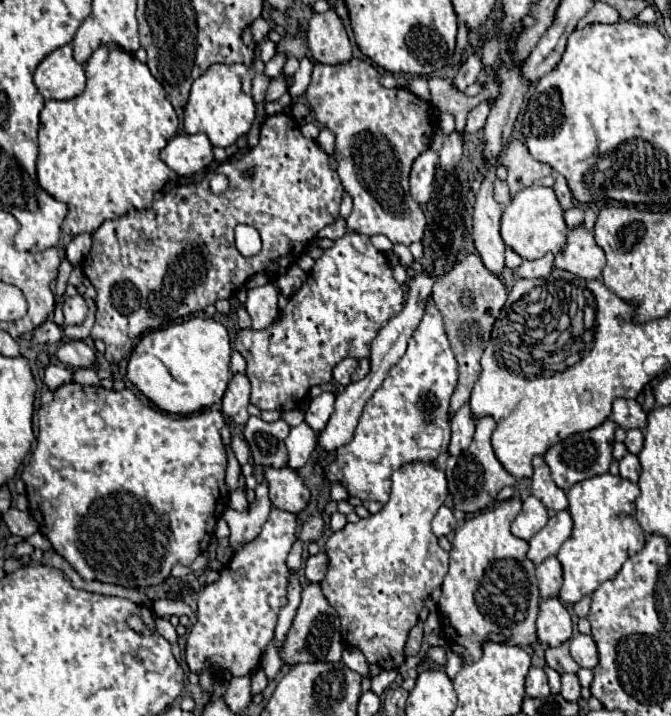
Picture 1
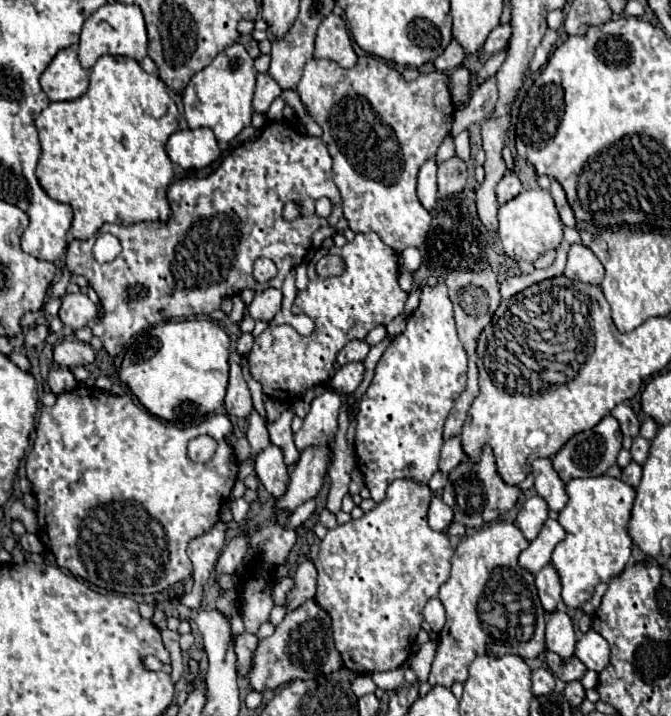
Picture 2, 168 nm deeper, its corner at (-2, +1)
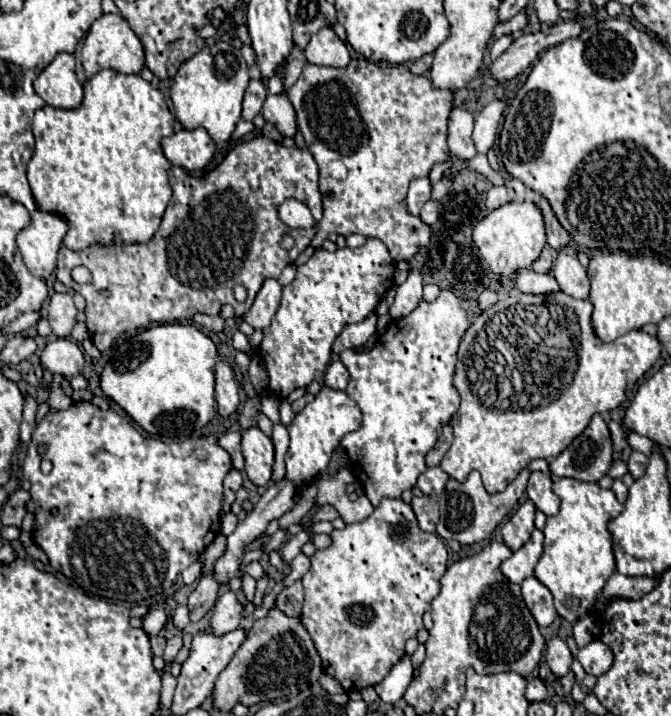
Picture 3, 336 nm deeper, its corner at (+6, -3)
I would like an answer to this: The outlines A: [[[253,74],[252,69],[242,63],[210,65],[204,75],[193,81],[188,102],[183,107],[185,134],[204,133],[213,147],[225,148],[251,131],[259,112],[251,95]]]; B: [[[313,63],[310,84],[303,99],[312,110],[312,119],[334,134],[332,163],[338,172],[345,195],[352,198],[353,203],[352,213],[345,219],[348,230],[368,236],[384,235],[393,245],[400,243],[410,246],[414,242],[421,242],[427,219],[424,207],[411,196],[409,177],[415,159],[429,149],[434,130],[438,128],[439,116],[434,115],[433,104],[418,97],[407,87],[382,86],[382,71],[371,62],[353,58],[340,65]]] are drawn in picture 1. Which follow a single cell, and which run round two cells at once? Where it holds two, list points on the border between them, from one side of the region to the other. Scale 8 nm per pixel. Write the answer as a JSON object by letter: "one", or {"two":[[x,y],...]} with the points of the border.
{"A":"one","B":"one"}

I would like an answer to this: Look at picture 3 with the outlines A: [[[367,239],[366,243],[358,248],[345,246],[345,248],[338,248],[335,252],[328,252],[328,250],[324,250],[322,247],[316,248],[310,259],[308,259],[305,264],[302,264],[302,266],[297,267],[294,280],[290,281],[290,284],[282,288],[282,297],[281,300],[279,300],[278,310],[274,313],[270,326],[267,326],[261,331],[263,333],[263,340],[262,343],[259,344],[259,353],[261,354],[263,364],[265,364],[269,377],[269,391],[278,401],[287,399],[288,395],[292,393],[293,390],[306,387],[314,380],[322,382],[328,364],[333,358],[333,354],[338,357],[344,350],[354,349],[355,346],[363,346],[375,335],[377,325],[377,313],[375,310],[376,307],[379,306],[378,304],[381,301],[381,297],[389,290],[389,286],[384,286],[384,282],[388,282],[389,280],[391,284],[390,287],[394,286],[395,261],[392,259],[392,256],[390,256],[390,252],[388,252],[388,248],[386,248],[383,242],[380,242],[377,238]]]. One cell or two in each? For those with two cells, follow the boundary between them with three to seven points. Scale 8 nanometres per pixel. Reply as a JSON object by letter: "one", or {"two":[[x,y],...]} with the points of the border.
{"A":{"two":[[374,311],[360,321],[348,323],[337,334],[331,345],[332,354]]}}

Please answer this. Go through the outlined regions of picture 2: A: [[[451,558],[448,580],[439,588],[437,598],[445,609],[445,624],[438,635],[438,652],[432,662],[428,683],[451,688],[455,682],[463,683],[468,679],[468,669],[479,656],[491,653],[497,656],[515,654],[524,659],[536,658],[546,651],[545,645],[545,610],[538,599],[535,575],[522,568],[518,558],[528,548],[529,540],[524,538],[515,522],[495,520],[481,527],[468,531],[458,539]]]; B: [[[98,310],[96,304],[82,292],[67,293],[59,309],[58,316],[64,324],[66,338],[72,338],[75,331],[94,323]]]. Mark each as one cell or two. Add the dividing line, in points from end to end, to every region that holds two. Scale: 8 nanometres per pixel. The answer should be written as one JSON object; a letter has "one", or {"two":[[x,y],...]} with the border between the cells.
{"A":"one","B":"one"}

